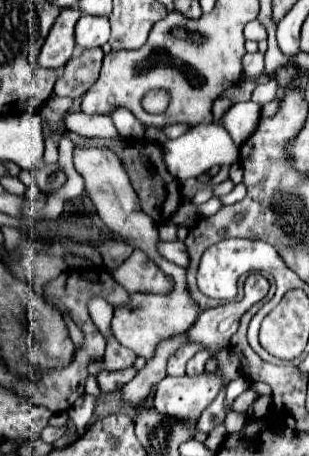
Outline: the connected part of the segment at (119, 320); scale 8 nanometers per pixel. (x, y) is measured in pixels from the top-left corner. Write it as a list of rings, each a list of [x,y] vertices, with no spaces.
[[[161,259],[159,268],[167,275],[175,279],[175,289],[169,295],[153,295],[153,293],[131,293],[129,303],[125,303],[125,307],[115,307],[113,319],[111,319],[111,331],[113,337],[123,345],[129,347],[131,351],[135,351],[141,357],[151,357],[155,351],[155,345],[161,339],[167,339],[171,335],[183,333],[187,331],[197,315],[199,309],[193,303],[193,299],[187,293],[187,283],[185,283],[185,269],[177,267],[172,262]]]

